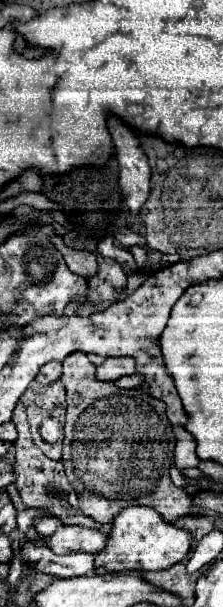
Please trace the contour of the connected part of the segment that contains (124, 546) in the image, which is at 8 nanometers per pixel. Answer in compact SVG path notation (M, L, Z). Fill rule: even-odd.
M128 507L116 515L110 535L108 535L106 549L96 553L96 567L104 567L106 571L164 571L164 569L170 569L172 565L180 563L190 553L192 541L194 541L194 537L190 531L178 529L176 525L168 525L166 521L160 521L160 517L154 509Z

